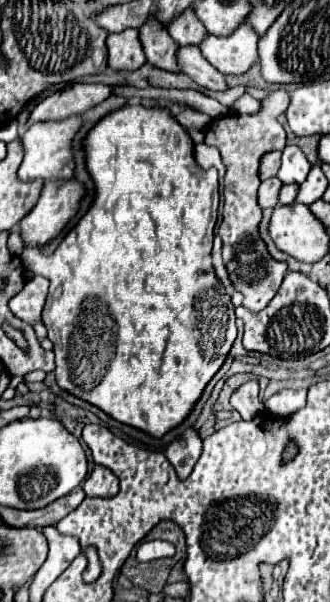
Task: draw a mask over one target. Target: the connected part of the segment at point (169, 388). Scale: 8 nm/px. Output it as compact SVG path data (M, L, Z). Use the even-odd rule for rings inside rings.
M126 103L124 107L110 111L104 115L84 137L84 153L86 153L86 169L90 179L94 181L94 199L88 211L80 217L80 221L66 233L62 243L52 255L42 255L40 249L26 247L20 255L26 269L34 275L42 275L50 281L50 293L42 311L42 323L48 329L48 339L54 343L56 353L56 381L62 389L72 395L100 407L104 413L114 417L120 423L142 429L154 437L162 437L172 427L180 425L184 417L190 413L192 405L198 401L202 389L212 379L212 375L224 363L234 339L236 339L236 317L234 305L224 289L216 289L218 279L212 267L212 239L218 218L220 203L219 176L214 167L202 169L194 159L194 141L188 135L186 127L182 127L176 117L164 105L144 105L144 103Z

